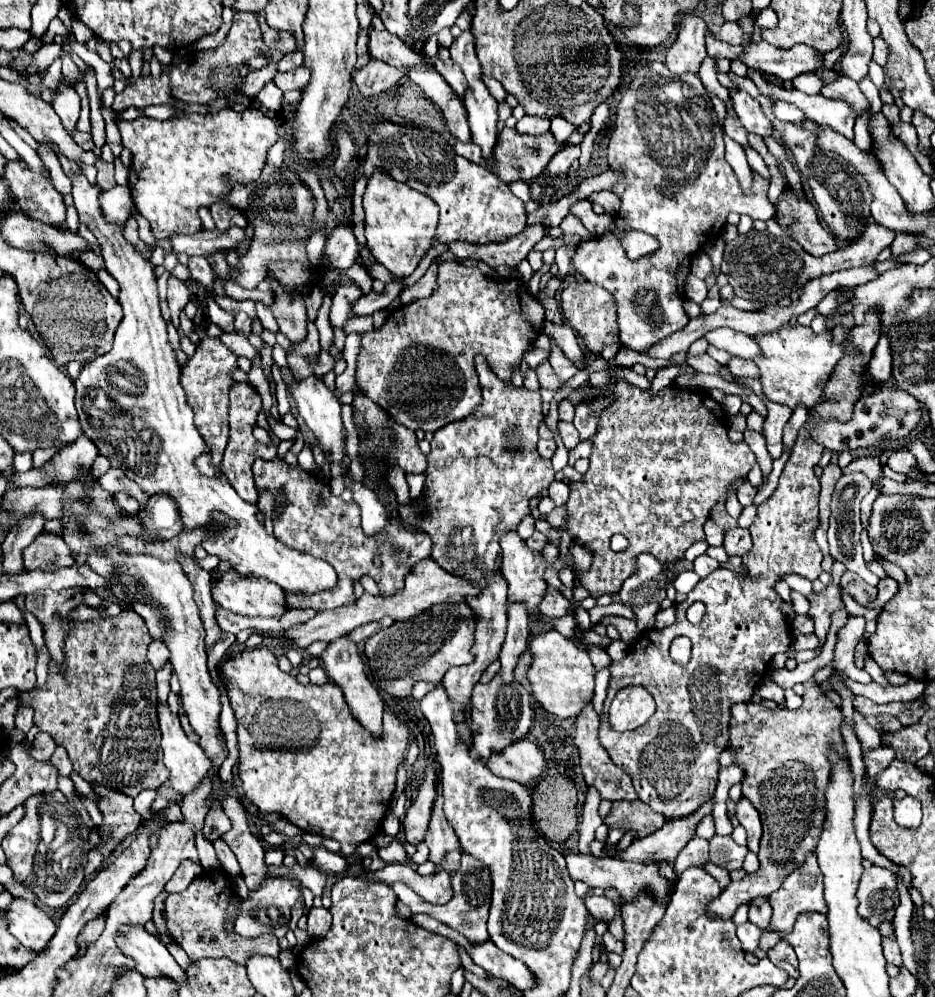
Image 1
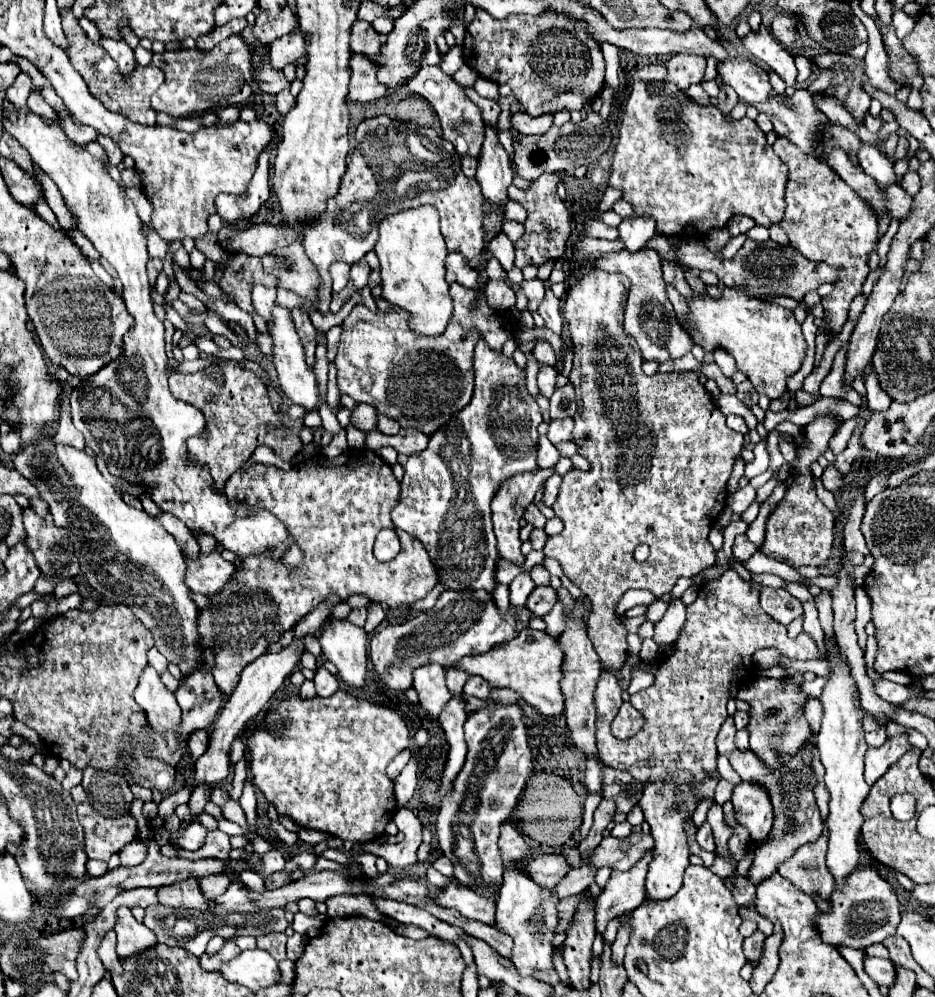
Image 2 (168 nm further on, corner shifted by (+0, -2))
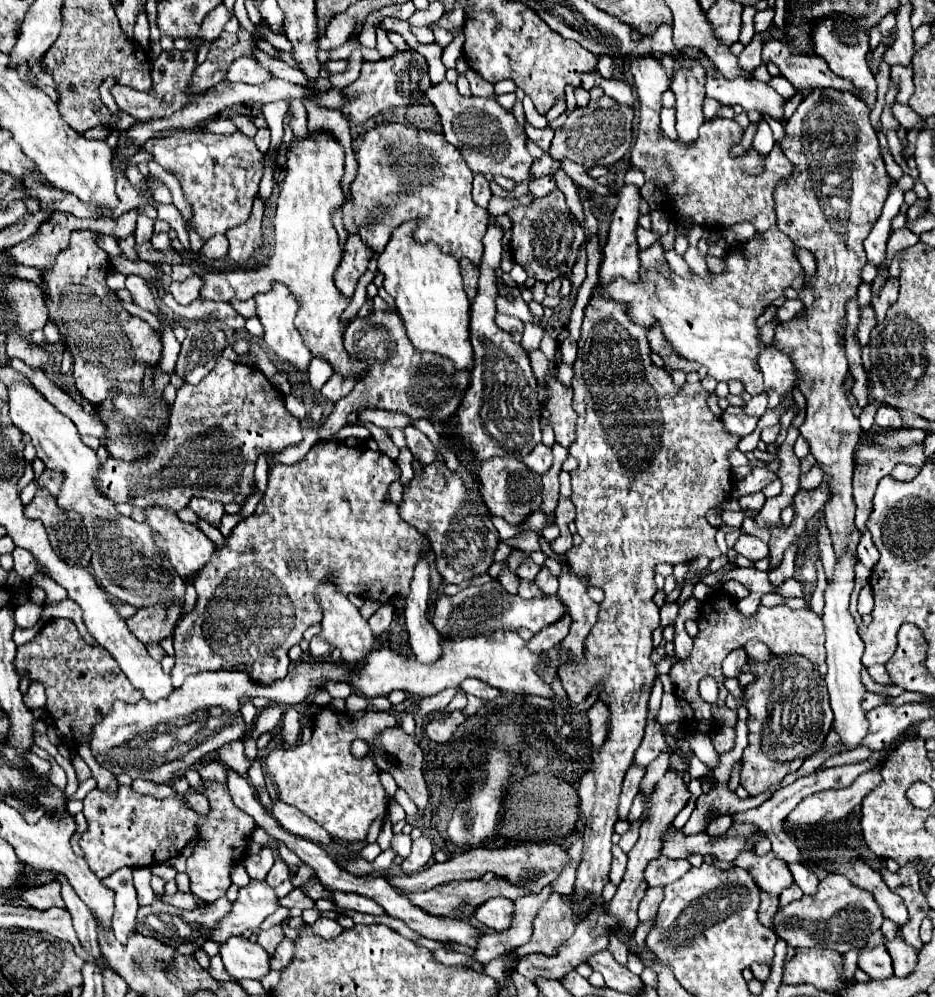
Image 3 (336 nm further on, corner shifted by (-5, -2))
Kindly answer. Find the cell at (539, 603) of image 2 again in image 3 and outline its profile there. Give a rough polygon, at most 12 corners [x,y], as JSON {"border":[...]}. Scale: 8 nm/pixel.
{"border":[[519,580],[521,598],[537,598],[543,592],[535,582]]}

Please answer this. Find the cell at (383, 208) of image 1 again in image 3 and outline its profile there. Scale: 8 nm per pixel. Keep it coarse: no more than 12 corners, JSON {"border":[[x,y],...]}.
{"border":[[415,220],[377,258],[417,350],[473,370],[459,262]]}

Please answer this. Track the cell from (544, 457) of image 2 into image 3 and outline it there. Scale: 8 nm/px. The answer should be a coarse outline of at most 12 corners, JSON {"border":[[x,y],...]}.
{"border":[[537,444],[523,456],[525,466],[543,474],[553,460],[551,448]]}

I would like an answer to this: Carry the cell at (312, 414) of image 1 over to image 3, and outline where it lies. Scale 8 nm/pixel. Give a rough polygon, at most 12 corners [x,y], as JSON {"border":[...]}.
{"border":[[285,284],[253,296],[263,340],[305,372],[313,356],[293,324],[297,300]]}

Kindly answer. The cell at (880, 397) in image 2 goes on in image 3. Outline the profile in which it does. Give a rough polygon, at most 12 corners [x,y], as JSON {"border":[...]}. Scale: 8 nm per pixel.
{"border":[[881,406],[875,424],[887,430],[899,430],[899,410]]}

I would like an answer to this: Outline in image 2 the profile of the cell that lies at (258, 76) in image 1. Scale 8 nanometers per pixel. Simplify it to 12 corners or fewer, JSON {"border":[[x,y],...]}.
{"border":[[300,28],[270,44],[270,64],[282,70],[306,56]]}

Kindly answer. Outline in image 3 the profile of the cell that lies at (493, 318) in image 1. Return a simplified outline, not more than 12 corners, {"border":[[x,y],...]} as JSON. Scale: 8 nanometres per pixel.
{"border":[[375,296],[345,350],[369,360],[353,392],[319,426],[337,438],[365,408],[413,420],[453,416],[469,372],[419,352],[397,312]]}

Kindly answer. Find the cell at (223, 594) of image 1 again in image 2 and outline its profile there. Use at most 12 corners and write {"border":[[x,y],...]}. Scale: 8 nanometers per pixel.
{"border":[[216,550],[188,560],[186,586],[214,596],[232,582],[236,566]]}

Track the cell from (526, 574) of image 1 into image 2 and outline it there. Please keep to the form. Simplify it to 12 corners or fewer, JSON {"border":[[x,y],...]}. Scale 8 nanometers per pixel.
{"border":[[552,468],[512,476],[492,500],[502,560],[524,566],[520,516]]}

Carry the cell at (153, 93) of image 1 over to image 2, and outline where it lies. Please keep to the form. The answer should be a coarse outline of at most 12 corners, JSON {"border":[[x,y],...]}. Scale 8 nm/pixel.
{"border":[[62,12],[72,66],[110,110],[154,124],[150,98],[164,74],[116,72],[110,54],[92,44],[74,14]]}

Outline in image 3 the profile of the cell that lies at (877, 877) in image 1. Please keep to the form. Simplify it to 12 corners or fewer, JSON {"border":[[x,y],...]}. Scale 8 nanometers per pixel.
{"border":[[829,874],[781,906],[793,948],[863,948],[883,916],[869,892]]}

